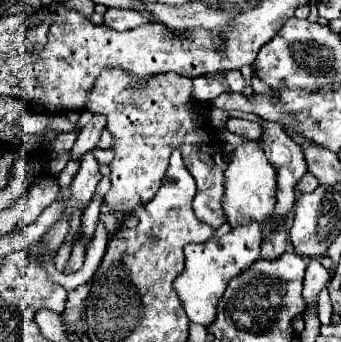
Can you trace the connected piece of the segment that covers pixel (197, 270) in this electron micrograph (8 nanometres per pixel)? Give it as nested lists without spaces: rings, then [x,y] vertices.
[[[250,222],[246,226],[236,226],[226,236],[210,238],[210,242],[204,244],[186,244],[184,248],[186,268],[174,280],[174,290],[178,292],[182,308],[190,318],[190,322],[210,326],[216,320],[216,308],[228,282],[234,276],[240,276],[252,262],[260,258],[260,244],[262,244],[262,234],[260,234],[260,224],[256,222]]]

